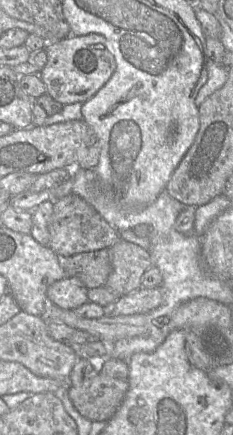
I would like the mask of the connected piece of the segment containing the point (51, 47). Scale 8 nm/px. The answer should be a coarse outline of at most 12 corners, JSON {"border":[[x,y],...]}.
{"border":[[101,34],[48,42],[39,76],[63,105],[84,103],[116,68]]}

